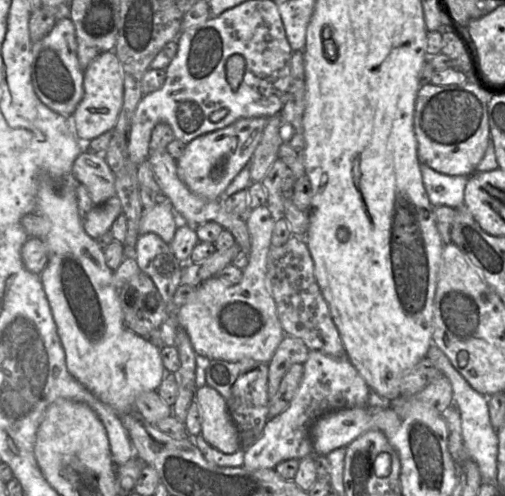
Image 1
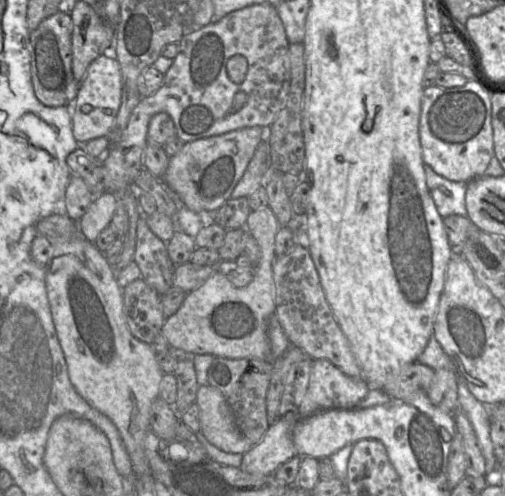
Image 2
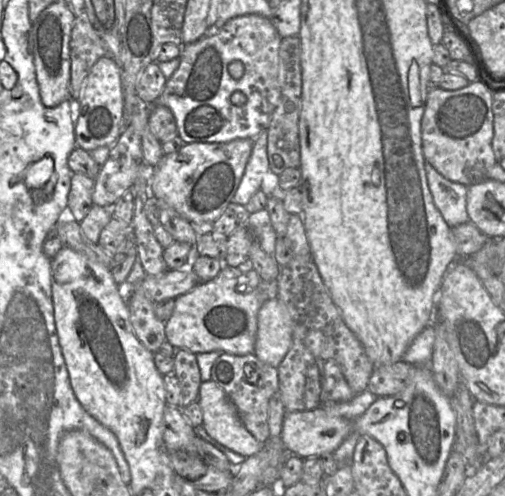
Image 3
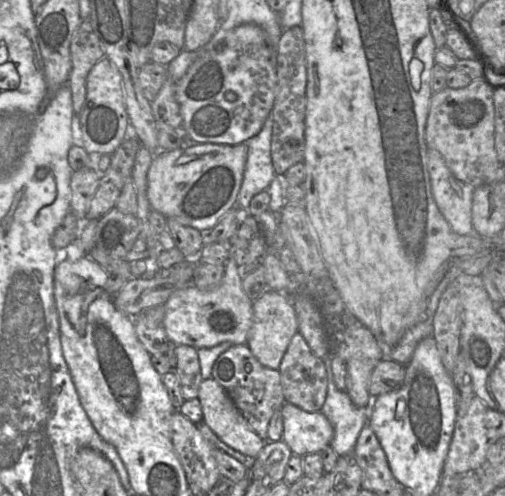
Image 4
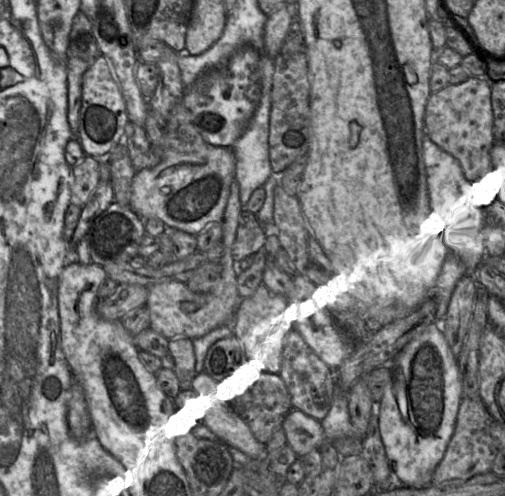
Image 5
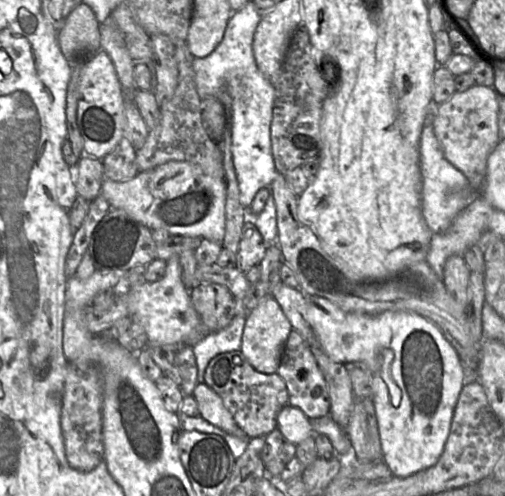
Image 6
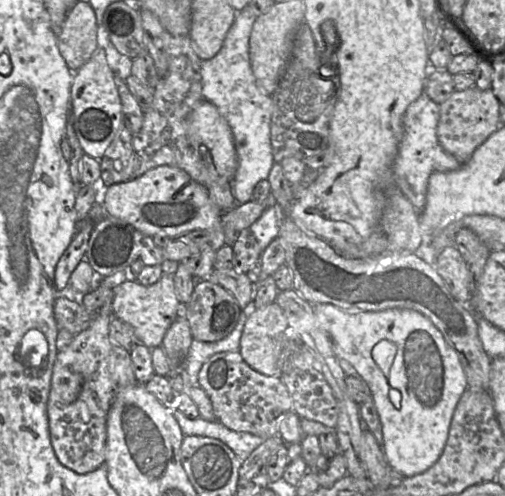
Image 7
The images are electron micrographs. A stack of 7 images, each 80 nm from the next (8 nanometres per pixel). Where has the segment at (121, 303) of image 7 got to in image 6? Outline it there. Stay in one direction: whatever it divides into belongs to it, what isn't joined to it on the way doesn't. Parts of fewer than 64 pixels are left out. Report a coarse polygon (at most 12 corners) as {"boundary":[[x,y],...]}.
{"boundary":[[181,279],[159,281],[126,292],[148,344],[193,347],[210,333]]}

